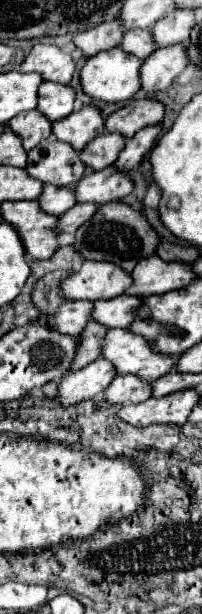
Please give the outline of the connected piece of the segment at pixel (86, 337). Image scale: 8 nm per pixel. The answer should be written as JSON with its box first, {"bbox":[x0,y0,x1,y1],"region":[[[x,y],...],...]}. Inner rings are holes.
{"bbox":[71,324,107,370],"region":[[[87,324],[83,328],[83,332],[79,336],[75,358],[71,362],[71,370],[79,370],[99,358],[99,354],[101,354],[99,342],[101,342],[101,336],[105,336],[105,332],[107,332],[107,328],[101,328],[101,324]]]}

